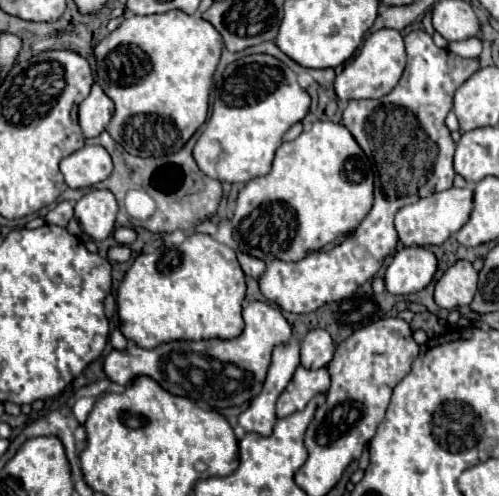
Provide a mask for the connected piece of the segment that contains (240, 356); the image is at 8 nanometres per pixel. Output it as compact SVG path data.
M250 302L244 306L246 328L232 340L200 340L200 342L166 342L152 350L140 348L128 342L124 350L112 350L104 360L106 376L122 386L128 386L138 376L156 380L164 390L174 396L198 400L200 406L230 408L240 406L256 398L262 390L274 346L288 344L292 338L292 326L278 308L268 302Z

